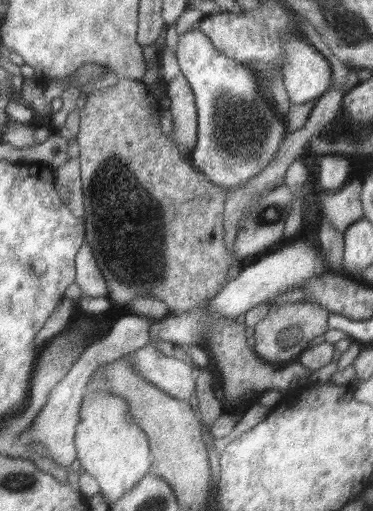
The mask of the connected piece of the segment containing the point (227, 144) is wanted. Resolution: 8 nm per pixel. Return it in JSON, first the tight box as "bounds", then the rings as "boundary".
{"bounds":[176,20,287,191],"boundary":[[[198,20],[191,30],[180,36],[176,53],[180,71],[195,94],[198,112],[197,143],[188,158],[197,170],[209,178],[209,182],[233,191],[271,164],[287,135],[287,120],[279,115],[274,102],[263,91],[257,73],[217,51],[211,40],[199,30],[199,23]]]}

